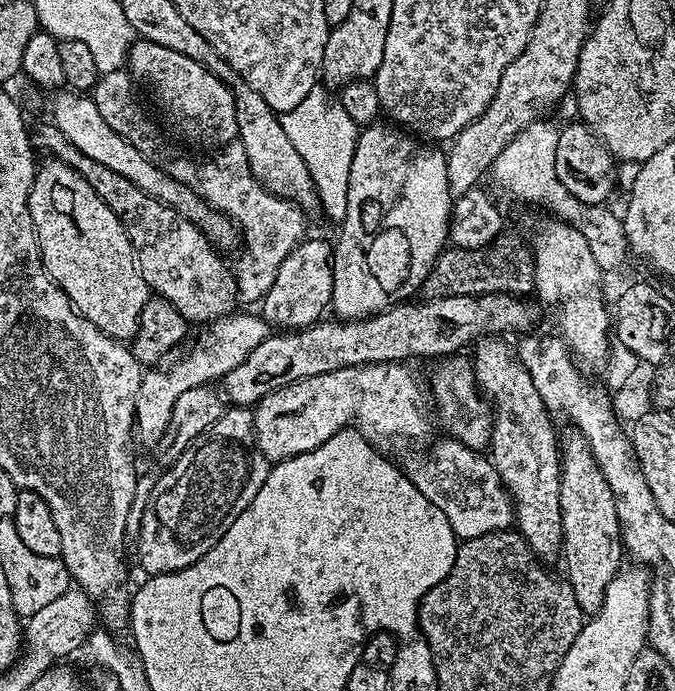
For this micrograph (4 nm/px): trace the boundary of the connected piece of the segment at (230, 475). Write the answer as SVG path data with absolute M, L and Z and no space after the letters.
M228 406L225 407L222 418L218 418L218 422L214 422L214 426L210 426L206 431L194 438L192 443L179 458L171 461L169 472L164 472L155 481L152 489L152 495L148 501L148 507L145 508L142 518L140 519L140 531L136 544L136 552L140 555L140 564L145 568L148 576L161 576L167 572L177 572L186 566L190 566L194 562L198 562L198 558L202 558L202 554L206 554L216 545L222 538L222 534L226 534L226 530L230 530L230 526L234 526L234 518L238 518L238 514L242 514L242 510L246 510L246 506L250 506L250 502L254 498L254 494L258 494L258 490L262 490L262 482L266 482L270 462L262 454L262 450L258 450L256 445L256 427L254 426L254 412L248 406Z

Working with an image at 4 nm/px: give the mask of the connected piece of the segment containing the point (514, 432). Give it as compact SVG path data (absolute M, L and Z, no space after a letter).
M484 338L475 345L478 376L494 409L490 459L512 498L515 527L532 553L545 565L552 566L555 560L557 563L561 559L564 546L564 511L560 501L562 448L558 442L556 445L553 413L542 402L534 378L530 378L517 353L508 349L506 341L504 338Z

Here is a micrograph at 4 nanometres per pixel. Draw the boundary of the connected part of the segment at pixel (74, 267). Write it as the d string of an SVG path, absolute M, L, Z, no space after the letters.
M58 159L45 161L37 167L28 205L48 277L70 298L77 312L98 326L98 330L115 340L131 341L150 298L150 289L136 263L130 238L114 210L98 198L94 186L82 174Z

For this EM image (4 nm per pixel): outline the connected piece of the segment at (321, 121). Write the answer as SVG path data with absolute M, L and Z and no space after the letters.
M320 86L312 88L310 94L294 106L294 110L279 113L280 125L310 170L319 205L324 206L324 212L330 219L341 222L347 214L347 186L350 184L350 168L361 129L354 118L346 114L342 105L333 97L331 100L323 90Z

